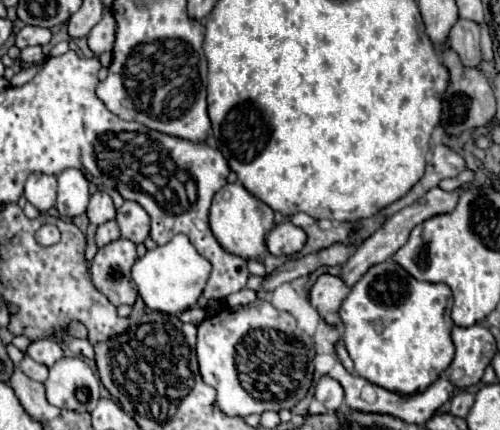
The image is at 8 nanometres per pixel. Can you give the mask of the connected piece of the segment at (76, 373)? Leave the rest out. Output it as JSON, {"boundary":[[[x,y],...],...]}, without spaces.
{"boundary":[[[61,358],[45,380],[47,400],[57,408],[91,412],[99,402],[99,378],[81,358]]]}

